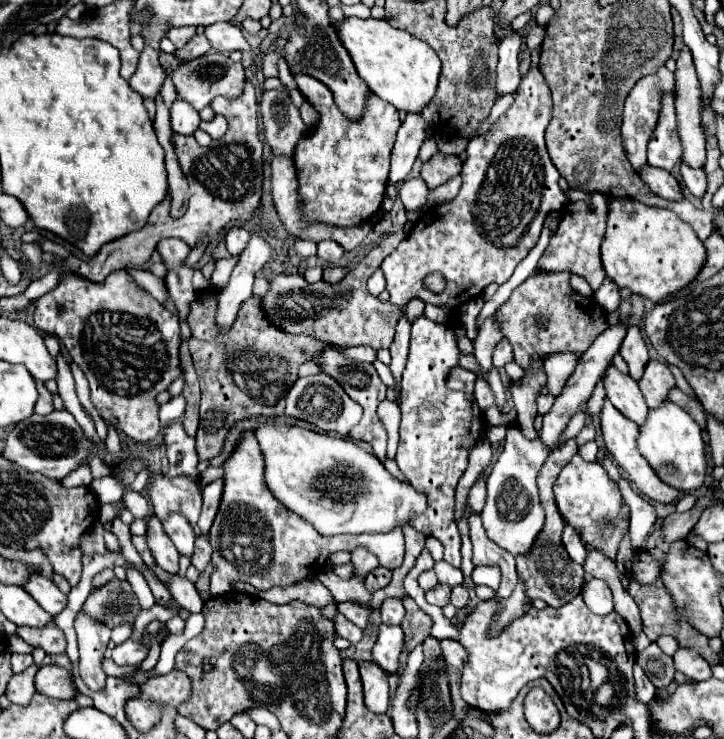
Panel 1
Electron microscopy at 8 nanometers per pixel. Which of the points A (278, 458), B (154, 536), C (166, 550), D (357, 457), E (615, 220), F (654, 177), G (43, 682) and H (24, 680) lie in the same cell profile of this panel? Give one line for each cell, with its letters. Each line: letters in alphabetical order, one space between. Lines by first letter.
A D
B C
E
F
G
H

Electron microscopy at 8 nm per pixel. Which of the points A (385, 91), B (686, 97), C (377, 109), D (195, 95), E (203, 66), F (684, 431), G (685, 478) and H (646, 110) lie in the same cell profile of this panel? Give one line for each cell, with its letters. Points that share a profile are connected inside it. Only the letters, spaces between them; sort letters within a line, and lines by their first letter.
A
B
C
D E
F G
H

